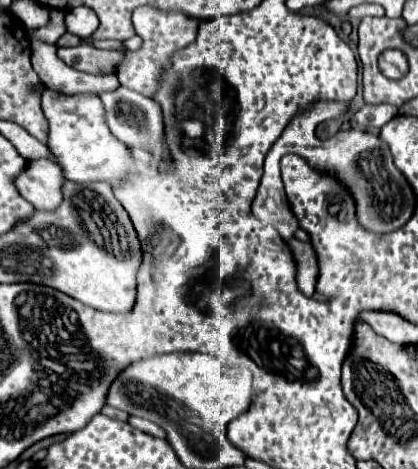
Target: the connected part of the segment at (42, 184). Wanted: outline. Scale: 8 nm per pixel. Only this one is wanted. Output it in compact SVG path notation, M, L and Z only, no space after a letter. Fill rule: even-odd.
M52 159L32 161L24 175L16 177L16 189L38 211L56 211L64 199L64 173Z

